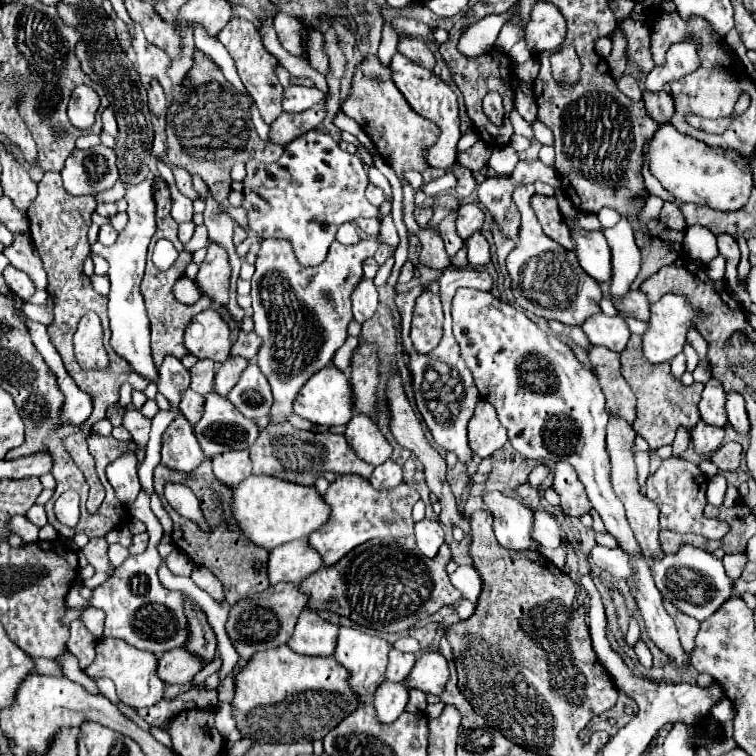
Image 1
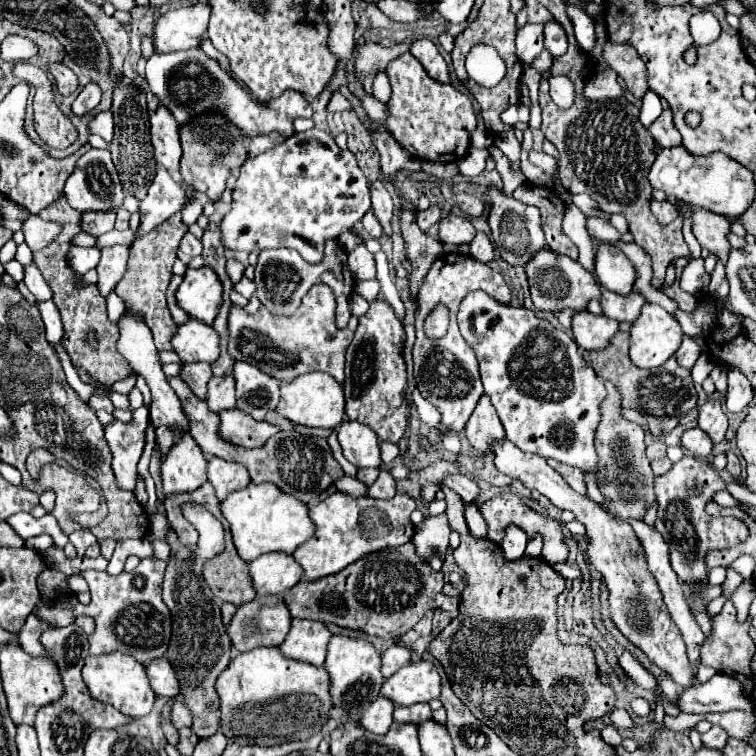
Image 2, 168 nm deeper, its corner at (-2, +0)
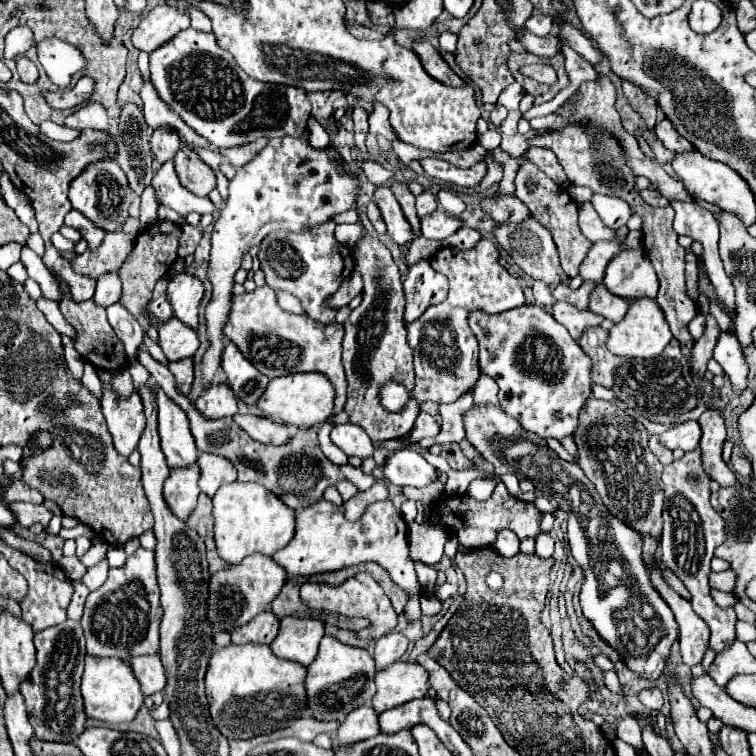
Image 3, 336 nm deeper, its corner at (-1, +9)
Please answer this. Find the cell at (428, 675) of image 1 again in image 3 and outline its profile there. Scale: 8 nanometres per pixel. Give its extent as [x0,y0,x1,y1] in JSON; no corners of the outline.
[372,661,428,713]

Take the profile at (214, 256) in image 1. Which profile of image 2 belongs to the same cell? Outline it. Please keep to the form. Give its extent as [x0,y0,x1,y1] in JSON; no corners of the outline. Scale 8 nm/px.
[177,268,221,324]

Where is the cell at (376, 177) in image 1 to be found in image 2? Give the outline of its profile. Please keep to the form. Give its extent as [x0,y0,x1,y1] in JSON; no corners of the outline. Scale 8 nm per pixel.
[255,240,355,324]

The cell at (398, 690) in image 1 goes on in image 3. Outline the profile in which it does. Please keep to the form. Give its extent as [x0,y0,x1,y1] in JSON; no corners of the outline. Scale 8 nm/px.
[338,705,380,745]

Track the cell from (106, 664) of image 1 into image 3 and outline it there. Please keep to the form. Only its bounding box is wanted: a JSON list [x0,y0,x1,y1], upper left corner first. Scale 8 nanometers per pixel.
[82,655,144,723]

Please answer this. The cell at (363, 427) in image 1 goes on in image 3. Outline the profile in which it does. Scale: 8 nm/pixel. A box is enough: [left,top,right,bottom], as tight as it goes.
[332,423,374,457]

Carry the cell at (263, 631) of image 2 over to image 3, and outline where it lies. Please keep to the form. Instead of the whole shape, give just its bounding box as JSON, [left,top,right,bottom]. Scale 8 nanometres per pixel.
[232,611,280,643]

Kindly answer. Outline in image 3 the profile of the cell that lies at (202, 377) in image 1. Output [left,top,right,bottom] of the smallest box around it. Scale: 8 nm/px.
[168,359,194,395]

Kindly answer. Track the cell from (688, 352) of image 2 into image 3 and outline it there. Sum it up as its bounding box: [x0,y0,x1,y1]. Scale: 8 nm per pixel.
[688,315,706,339]

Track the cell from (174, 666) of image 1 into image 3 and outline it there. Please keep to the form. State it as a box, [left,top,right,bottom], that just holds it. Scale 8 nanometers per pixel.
[130,655,166,695]

